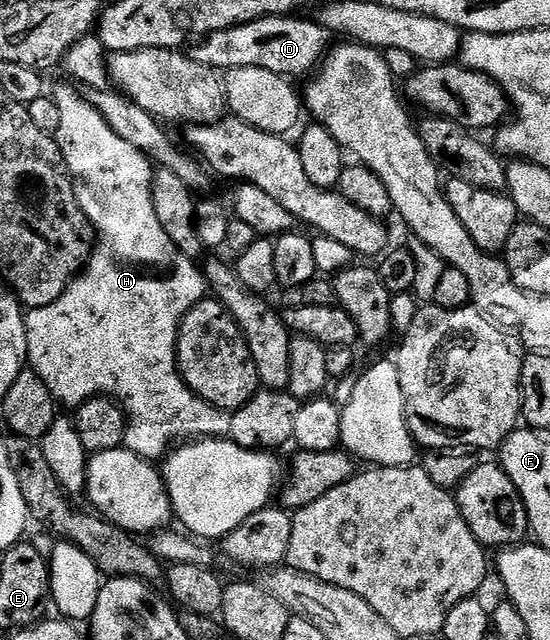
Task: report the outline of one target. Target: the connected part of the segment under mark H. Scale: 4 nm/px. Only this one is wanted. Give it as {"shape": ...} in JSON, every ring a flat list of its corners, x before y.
{"shape":[[68,85,57,90,58,96,65,99,57,106,55,137,72,177,79,208,83,208,89,223,97,231,97,241,88,266,74,278,63,296,59,296,55,304,25,314,27,366,36,372,43,384,47,384,47,388,51,388,51,396,62,407,76,408,90,398,112,396,125,411,127,419,124,449,133,450,140,458,161,460,174,444,223,438,231,432,230,415,191,392,177,367,177,337,181,334,182,321,191,308,206,297,207,283,202,267,177,251,155,214,154,163,139,152,139,148,131,148,127,140,115,136,111,124,99,116,89,101,84,97,76,98,78,87]]}

